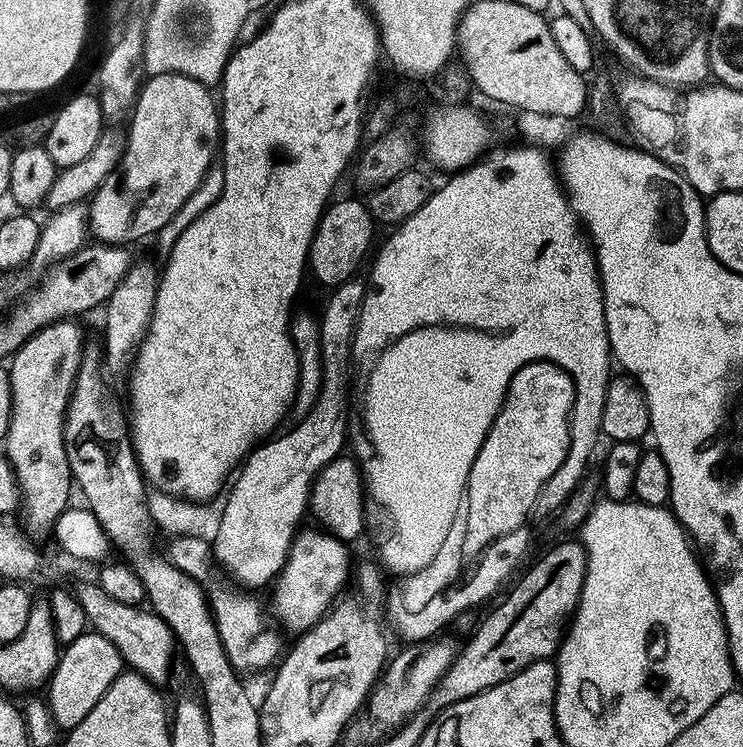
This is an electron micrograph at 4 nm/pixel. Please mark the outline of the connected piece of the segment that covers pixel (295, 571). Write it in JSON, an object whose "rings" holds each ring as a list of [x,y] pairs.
{"rings":[[[304,526],[297,531],[286,562],[270,588],[272,612],[277,620],[275,623],[285,633],[310,631],[349,587],[354,572],[352,556],[348,553],[349,545],[320,526],[313,527]]]}

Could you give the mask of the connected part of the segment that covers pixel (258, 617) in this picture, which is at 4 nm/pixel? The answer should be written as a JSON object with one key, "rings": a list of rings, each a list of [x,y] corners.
{"rings":[[[231,587],[216,588],[210,592],[210,615],[216,622],[216,629],[222,638],[222,646],[226,650],[228,661],[240,674],[260,672],[268,667],[271,669],[282,656],[281,633],[275,627],[264,628],[264,616],[260,613],[260,604],[252,597],[255,595],[239,587]]]}

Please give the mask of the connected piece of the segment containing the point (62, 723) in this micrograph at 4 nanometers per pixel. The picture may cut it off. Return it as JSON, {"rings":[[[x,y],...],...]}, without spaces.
{"rings":[[[86,630],[74,642],[70,642],[59,653],[56,669],[52,672],[51,679],[46,684],[48,696],[46,703],[52,712],[52,717],[57,729],[67,730],[78,726],[90,710],[98,703],[98,698],[110,690],[114,678],[118,678],[125,671],[124,659],[118,654],[114,642],[110,642],[95,630]]]}

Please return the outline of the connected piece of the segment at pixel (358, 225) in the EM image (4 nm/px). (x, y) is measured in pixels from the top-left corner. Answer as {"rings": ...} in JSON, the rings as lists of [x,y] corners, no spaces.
{"rings":[[[363,199],[338,200],[329,203],[321,214],[312,244],[308,248],[307,267],[310,269],[310,276],[318,283],[325,284],[325,289],[328,290],[353,279],[359,273],[356,271],[359,270],[360,263],[364,259],[367,261],[373,251],[372,240],[374,228],[376,229],[376,222]]]}

